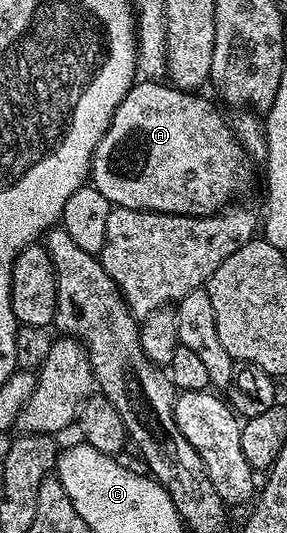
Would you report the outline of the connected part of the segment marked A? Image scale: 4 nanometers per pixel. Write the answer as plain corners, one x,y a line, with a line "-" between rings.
146,78
132,84
131,89
125,94
125,98
121,98
101,142
97,142
95,153
91,159
90,183
97,190
101,190
101,194
105,194
105,198
109,198
111,205
116,208
142,208
144,212
164,212
174,216
211,216
214,212
219,212
232,203
234,196
231,195
238,190
239,176
246,174
249,160
244,153
243,145
235,137
228,117
226,115
223,117
205,97
199,95
203,94
196,94
194,91
174,87
167,82

